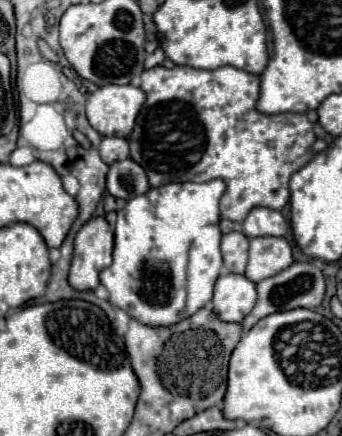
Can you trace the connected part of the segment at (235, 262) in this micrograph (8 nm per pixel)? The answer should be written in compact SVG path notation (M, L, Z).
M233 231L233 233L223 235L221 253L223 253L223 265L229 273L243 273L245 271L247 249L249 249L249 239L241 231Z

